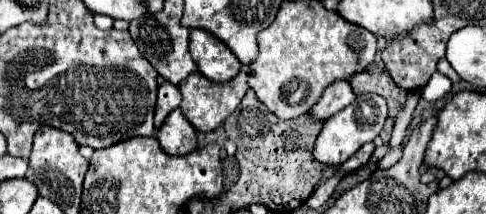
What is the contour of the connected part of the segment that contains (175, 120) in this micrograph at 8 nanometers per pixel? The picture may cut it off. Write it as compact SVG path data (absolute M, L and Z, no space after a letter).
M175 108L165 118L163 126L157 130L155 136L161 144L161 148L173 156L183 156L183 154L189 154L197 148L197 130L181 114L179 108Z

